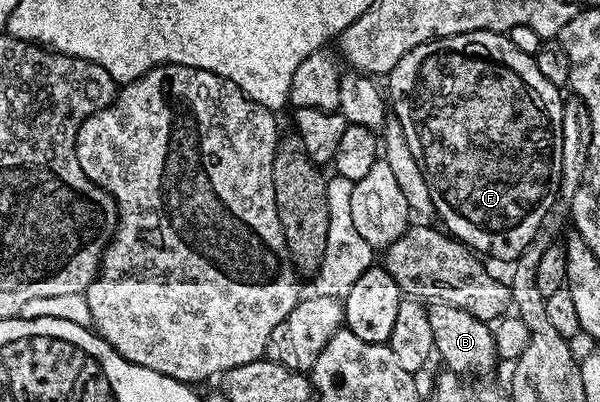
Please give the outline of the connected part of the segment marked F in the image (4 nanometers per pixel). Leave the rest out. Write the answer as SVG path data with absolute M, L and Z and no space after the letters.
M475 30L474 32L466 32L465 34L455 34L449 38L434 38L426 44L418 44L418 48L406 52L406 56L402 56L402 60L398 60L398 64L394 64L394 68L386 76L386 82L388 82L386 94L390 99L391 113L402 124L404 133L408 135L409 139L414 140L416 157L420 160L420 167L426 176L426 184L430 188L432 208L435 217L438 216L444 221L444 223L442 223L443 229L451 234L457 242L463 242L465 246L471 248L473 251L481 252L480 250L489 250L494 257L501 258L501 260L507 262L507 264L517 259L523 252L523 249L534 240L534 234L542 224L542 216L545 216L546 212L550 212L551 205L554 204L556 195L559 192L559 180L562 176L562 116L565 101L562 95L560 96L561 91L554 84L550 84L550 80L546 80L546 76L542 76L542 72L538 72L538 64L533 55L522 52L518 48L514 48L514 44L508 39L507 33L497 32L495 30Z

